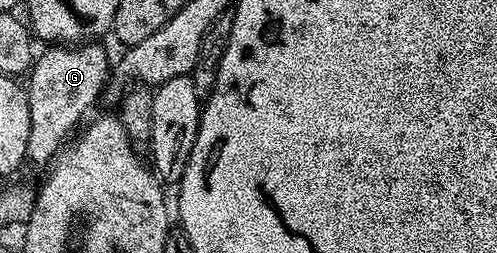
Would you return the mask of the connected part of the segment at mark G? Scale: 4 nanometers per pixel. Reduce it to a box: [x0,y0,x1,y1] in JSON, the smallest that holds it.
[26,41,108,164]

